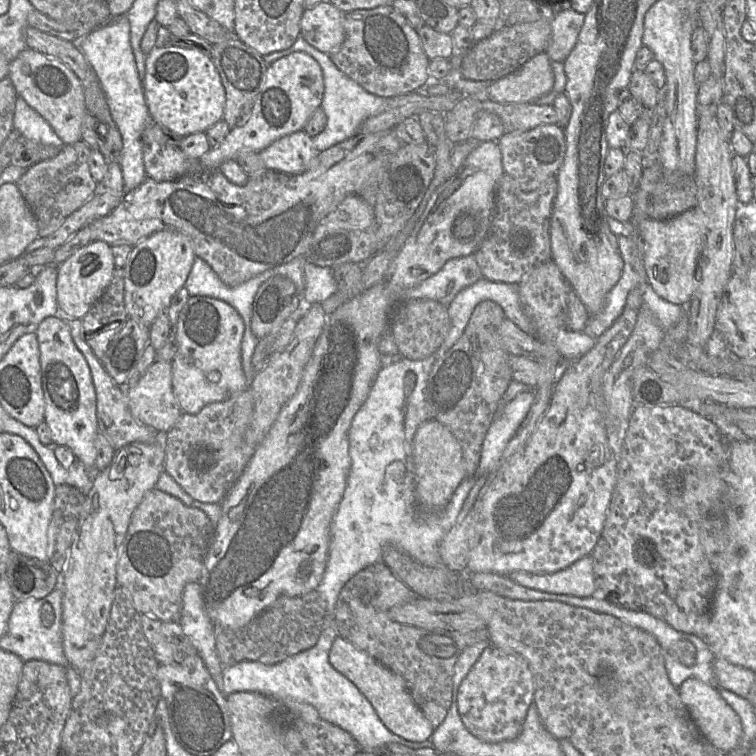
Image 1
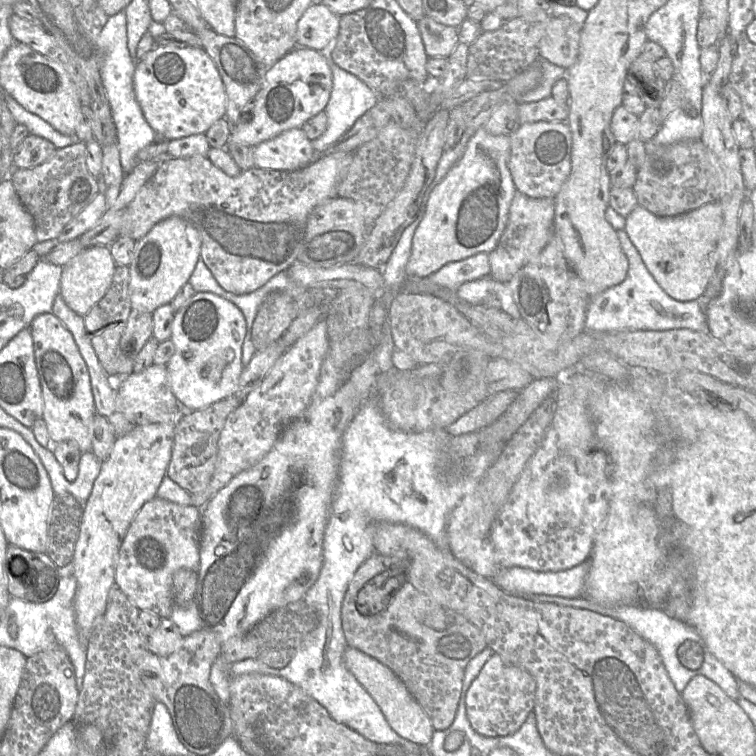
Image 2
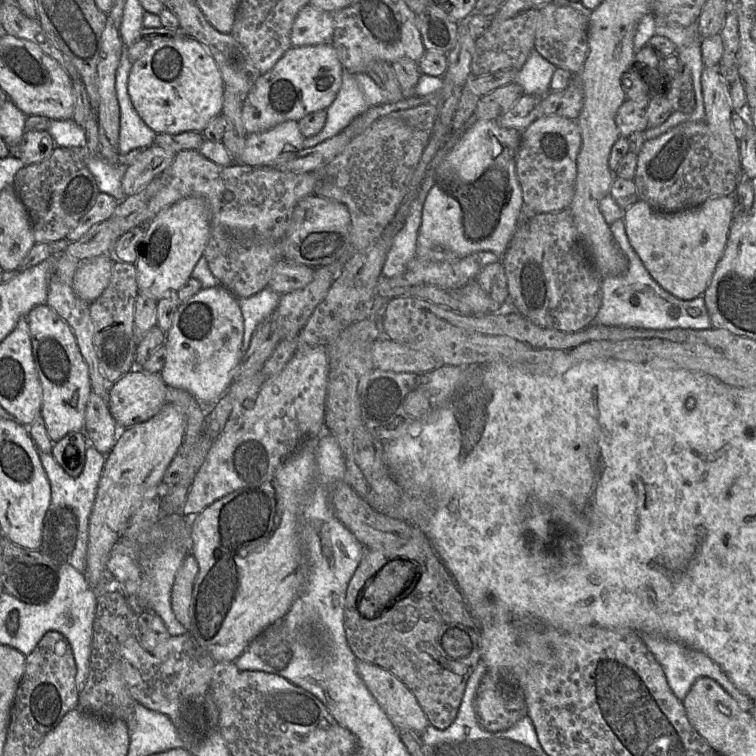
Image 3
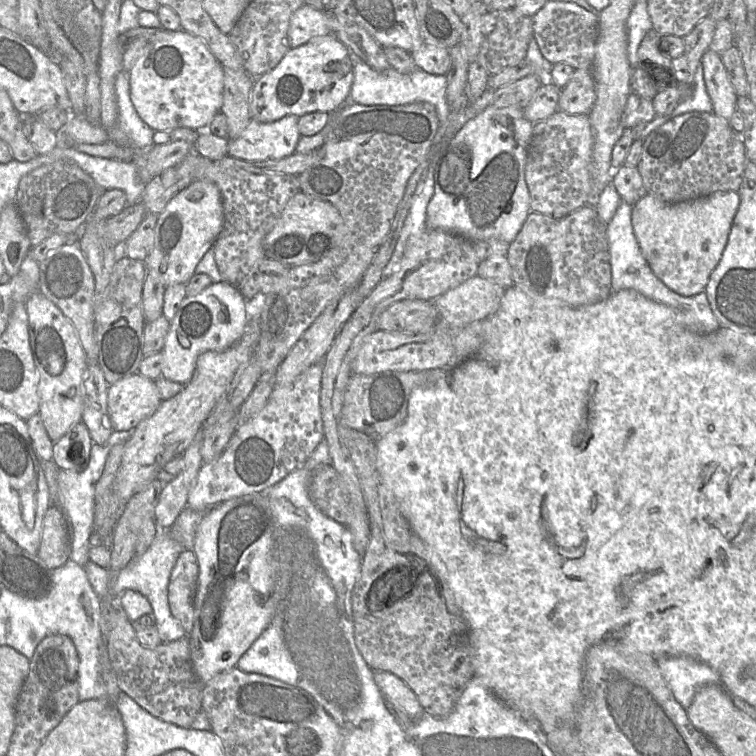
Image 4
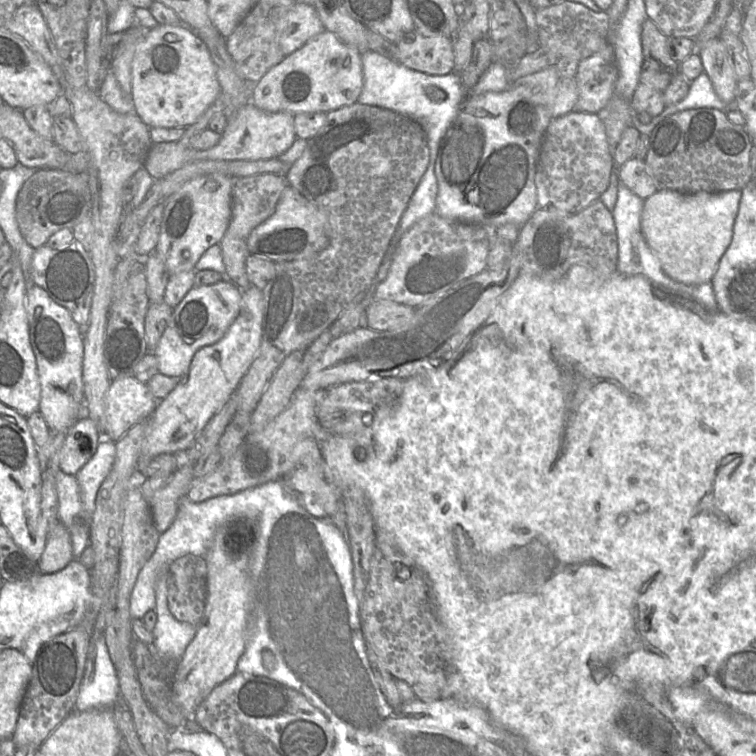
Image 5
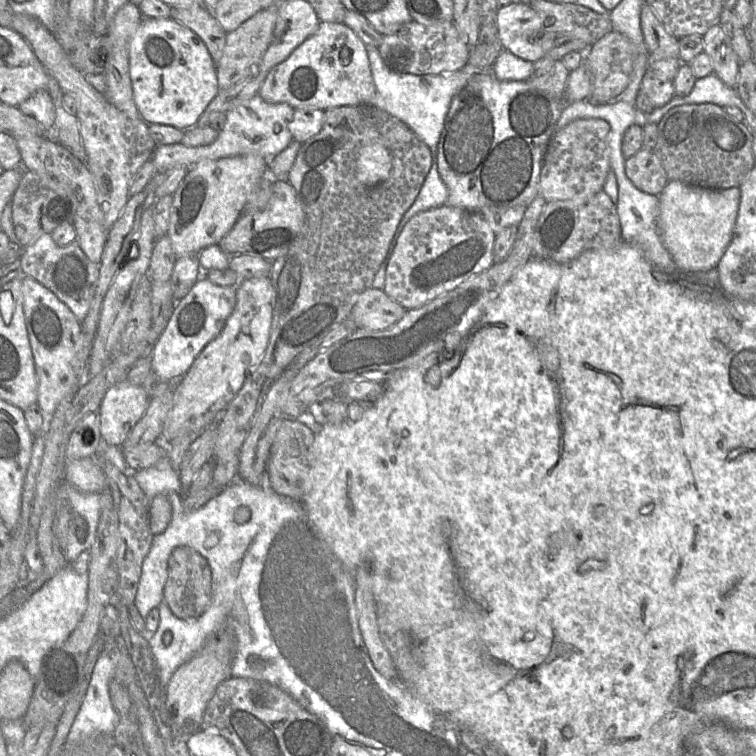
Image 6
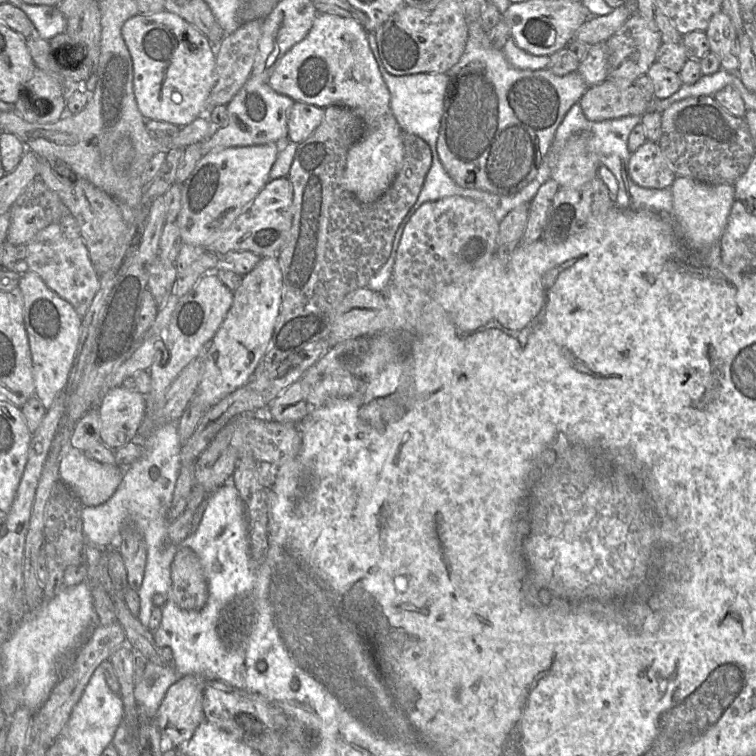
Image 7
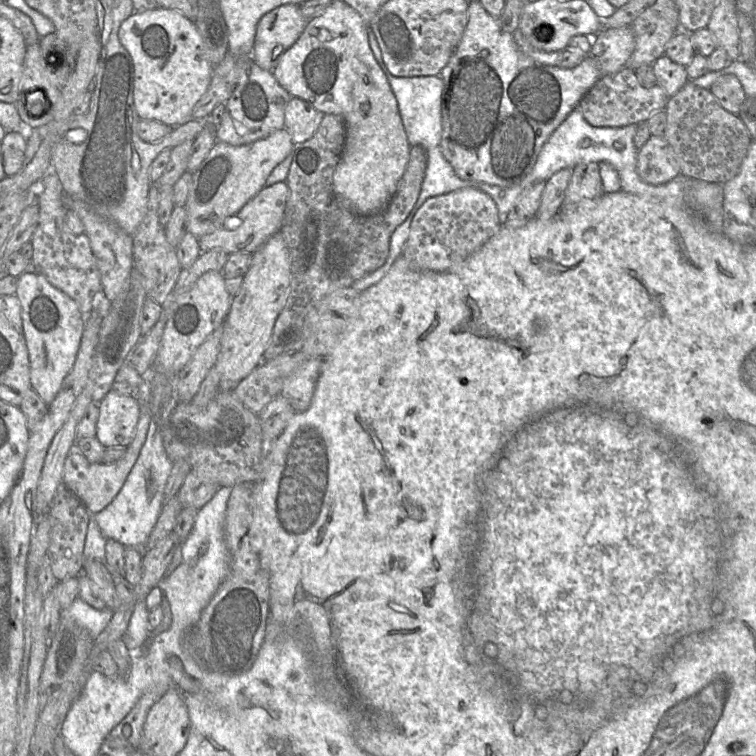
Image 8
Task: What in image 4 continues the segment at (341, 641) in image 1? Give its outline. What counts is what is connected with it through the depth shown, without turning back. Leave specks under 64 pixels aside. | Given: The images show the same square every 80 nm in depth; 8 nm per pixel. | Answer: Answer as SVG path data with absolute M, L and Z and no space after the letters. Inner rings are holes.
M374 670L374 680L385 699L404 710L413 721L417 721L424 714L427 714L424 713L415 693L396 675L386 671Z

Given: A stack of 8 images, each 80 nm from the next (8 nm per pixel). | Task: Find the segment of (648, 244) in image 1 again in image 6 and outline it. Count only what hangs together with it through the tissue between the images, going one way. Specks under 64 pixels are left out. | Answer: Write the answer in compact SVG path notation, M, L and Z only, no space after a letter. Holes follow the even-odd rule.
M673 180L658 198L659 236L680 272L697 274L715 269L732 239L740 188L709 189Z

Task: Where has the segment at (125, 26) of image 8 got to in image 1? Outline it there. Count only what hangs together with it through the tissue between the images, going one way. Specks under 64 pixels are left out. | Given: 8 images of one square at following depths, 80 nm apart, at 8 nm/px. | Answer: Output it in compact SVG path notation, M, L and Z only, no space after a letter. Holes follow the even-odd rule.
M178 47L154 48L146 58L142 88L149 114L154 123L178 137L206 133L224 116L226 93L210 56Z

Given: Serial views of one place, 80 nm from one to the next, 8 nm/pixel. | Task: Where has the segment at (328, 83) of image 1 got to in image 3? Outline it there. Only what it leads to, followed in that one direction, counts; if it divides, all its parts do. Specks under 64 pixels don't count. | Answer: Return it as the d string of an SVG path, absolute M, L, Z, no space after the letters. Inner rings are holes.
M344 69L342 85L337 97L326 109L326 123L318 134L304 139L304 149L314 147L336 136L369 107L355 78L355 74Z

